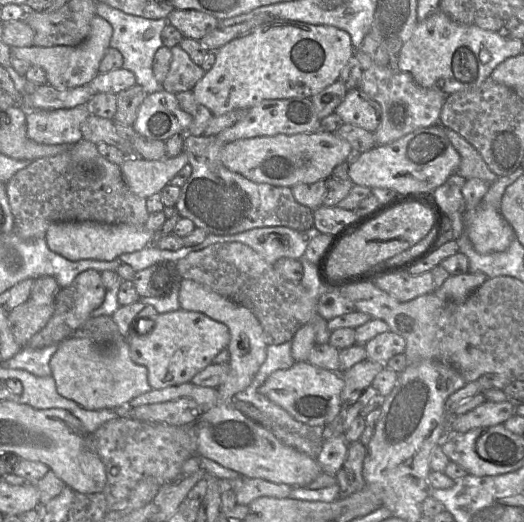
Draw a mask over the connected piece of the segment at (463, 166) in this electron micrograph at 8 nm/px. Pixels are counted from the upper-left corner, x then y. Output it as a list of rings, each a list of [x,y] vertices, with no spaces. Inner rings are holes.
[[[445,129],[445,134],[460,155],[460,164],[456,171],[457,175],[465,179],[481,179],[489,184],[498,179],[498,176],[488,168],[479,152],[463,137],[451,129]]]

